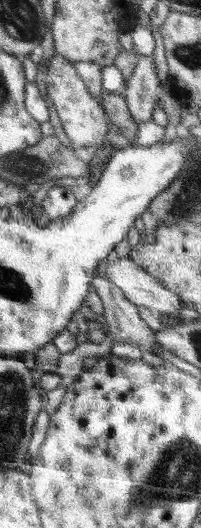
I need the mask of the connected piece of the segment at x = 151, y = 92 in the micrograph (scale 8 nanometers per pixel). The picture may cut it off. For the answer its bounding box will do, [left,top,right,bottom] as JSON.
[121,55,161,123]

